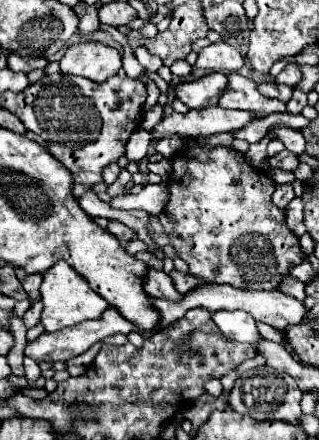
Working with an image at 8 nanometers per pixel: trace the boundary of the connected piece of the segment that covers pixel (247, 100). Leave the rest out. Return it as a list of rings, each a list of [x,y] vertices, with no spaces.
[[[240,73],[228,75],[228,87],[220,97],[220,105],[226,109],[254,111],[258,113],[258,117],[286,111],[286,105],[280,99],[268,99],[260,95],[256,83],[248,77],[242,77]]]

